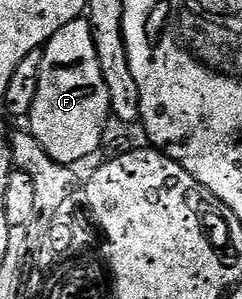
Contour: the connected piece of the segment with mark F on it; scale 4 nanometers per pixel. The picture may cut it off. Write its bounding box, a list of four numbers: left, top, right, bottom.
[29,19,112,166]

